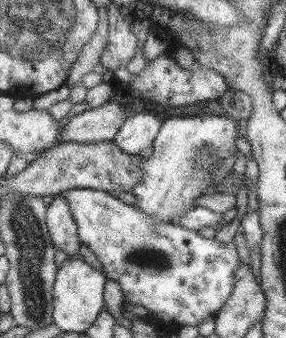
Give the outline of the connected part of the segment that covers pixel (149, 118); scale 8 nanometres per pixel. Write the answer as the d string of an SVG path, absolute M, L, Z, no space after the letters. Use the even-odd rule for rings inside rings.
M147 111L131 113L119 127L114 142L123 152L143 155L151 150L162 126L163 121Z

